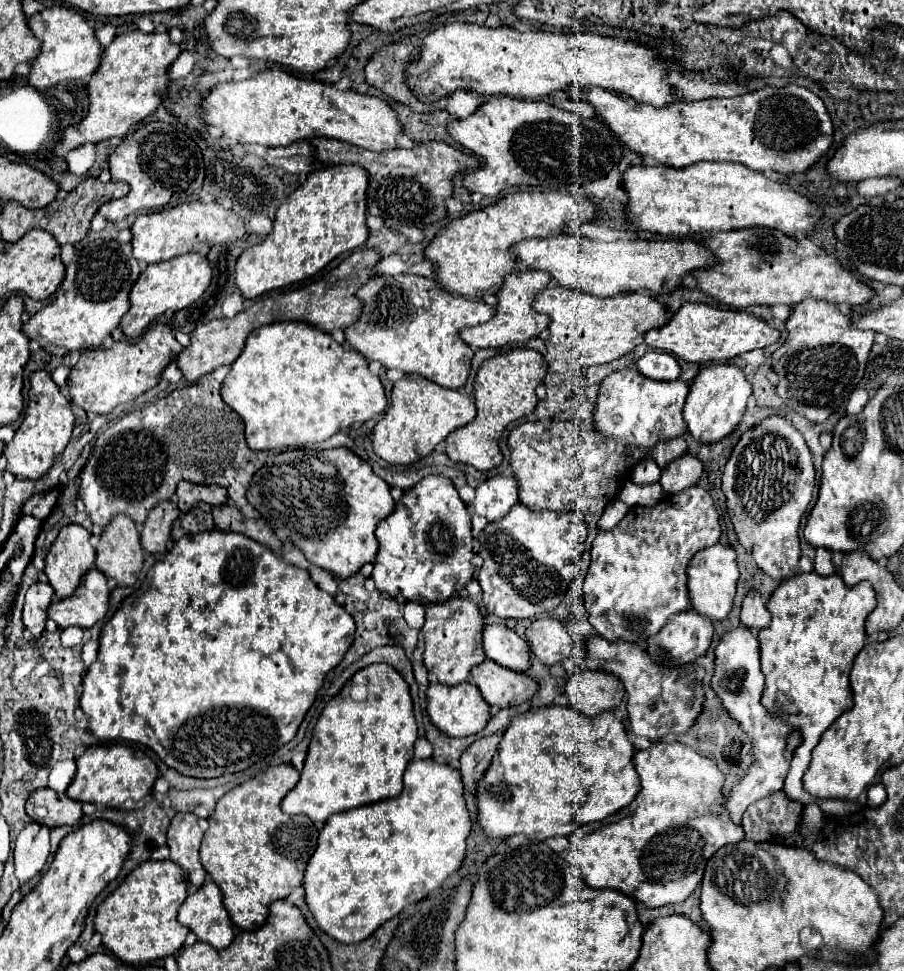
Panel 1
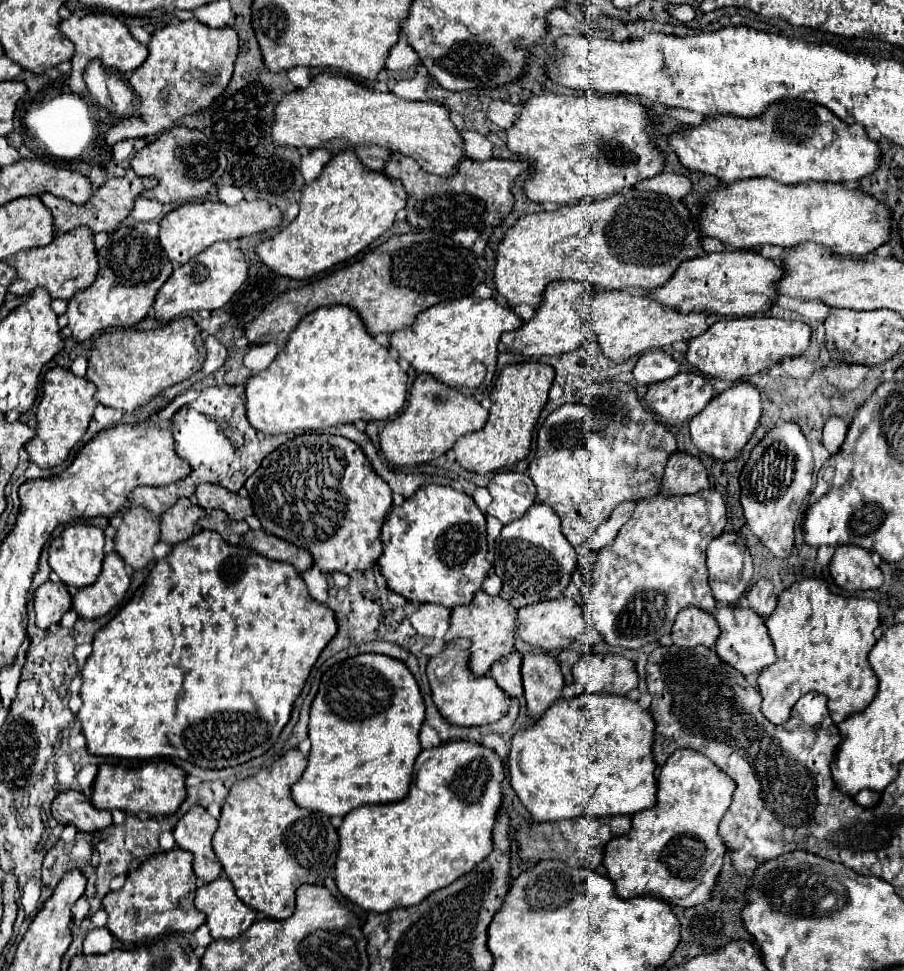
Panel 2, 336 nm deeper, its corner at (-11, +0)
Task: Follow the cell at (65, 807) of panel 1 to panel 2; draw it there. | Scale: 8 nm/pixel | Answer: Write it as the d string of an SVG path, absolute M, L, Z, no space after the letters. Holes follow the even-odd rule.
M75 790L61 792L53 804L51 814L61 824L71 824L81 832L95 832L111 824L111 812L109 810L97 810L91 806L91 802Z

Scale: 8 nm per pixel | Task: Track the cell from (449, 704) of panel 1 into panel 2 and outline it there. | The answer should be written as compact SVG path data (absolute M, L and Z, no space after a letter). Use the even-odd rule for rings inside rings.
M449 642L437 658L427 664L431 696L439 712L455 726L483 726L499 722L507 714L507 698L491 676L475 676L467 668L467 642Z

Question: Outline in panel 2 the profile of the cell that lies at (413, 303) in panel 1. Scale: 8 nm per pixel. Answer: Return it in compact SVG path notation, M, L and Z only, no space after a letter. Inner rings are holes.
M475 294L439 302L421 314L407 328L395 330L389 336L391 348L399 352L418 373L433 374L439 382L473 396L481 388L487 370L497 362L497 344L503 332L517 330L523 320L511 310L501 306L495 298L479 298Z

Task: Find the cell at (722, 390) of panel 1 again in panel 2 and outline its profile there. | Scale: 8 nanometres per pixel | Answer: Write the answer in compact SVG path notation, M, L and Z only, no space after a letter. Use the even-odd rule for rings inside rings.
M737 382L735 386L721 392L717 398L713 398L691 422L691 440L695 448L707 456L719 458L719 460L733 460L747 440L753 436L761 414L761 398L759 390L751 382Z

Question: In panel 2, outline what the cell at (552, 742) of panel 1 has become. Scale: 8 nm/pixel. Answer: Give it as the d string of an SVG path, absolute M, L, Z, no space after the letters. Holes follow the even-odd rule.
M581 694L555 700L541 718L513 736L509 752L509 780L533 822L557 822L581 816L633 816L655 804L657 780L651 754L653 718L627 696Z

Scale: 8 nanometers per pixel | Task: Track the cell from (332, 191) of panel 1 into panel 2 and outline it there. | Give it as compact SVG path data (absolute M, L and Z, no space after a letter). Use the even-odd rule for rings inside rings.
M351 150L337 152L319 178L303 186L299 216L277 236L261 242L257 256L267 268L281 276L293 280L311 278L353 258L387 232L405 202L407 194L399 180L391 180L383 172L367 170Z

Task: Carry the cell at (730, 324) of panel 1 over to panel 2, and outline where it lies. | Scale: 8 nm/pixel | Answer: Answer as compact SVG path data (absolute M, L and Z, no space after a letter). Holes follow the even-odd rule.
M725 318L709 326L701 336L695 336L687 342L687 362L699 368L711 378L721 378L735 382L737 378L757 374L771 368L785 356L799 356L807 350L811 338L811 328L799 320L781 320L781 318Z

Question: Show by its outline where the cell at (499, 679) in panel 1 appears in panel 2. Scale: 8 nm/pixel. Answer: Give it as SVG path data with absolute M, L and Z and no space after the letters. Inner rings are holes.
M513 652L499 662L495 662L489 670L489 676L503 688L503 692L509 698L521 698L523 696L523 686L521 686L521 654Z

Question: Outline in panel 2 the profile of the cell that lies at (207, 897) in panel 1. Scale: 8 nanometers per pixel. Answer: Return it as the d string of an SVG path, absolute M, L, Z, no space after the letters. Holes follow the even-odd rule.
M217 878L211 884L205 884L201 888L197 888L197 896L195 896L195 906L199 912L203 912L207 916L207 926L211 930L211 936L223 938L223 940L235 940L239 938L253 922L257 912L251 910L249 906L245 906L233 890L233 884L227 878Z

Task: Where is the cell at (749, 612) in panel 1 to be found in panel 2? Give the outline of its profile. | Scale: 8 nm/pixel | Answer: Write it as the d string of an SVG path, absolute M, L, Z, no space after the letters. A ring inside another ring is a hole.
M757 580L751 590L747 592L747 604L763 618L767 618L775 606L777 606L777 596L773 592L773 584L769 580Z

